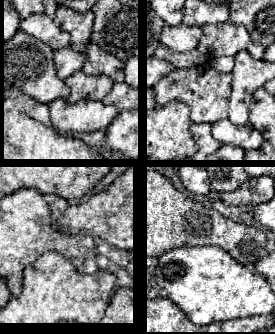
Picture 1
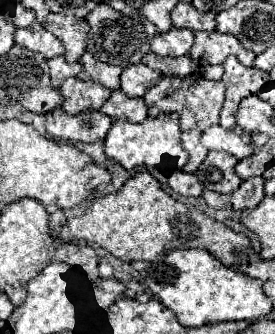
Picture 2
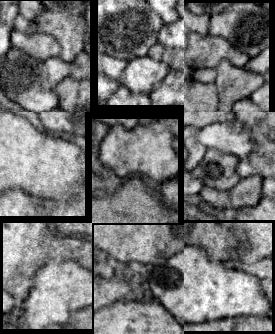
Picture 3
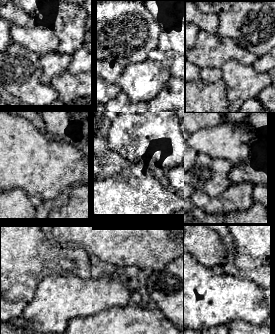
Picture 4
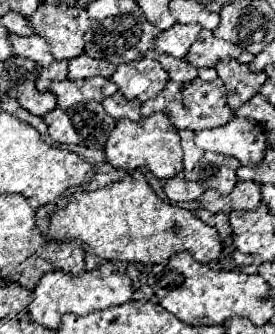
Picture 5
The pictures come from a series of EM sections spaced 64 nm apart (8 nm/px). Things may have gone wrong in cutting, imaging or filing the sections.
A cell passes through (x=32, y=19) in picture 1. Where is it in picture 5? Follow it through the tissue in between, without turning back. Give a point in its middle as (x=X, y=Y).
(x=34, y=48)

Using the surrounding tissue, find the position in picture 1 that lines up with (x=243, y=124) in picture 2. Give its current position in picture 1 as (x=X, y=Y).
(x=252, y=116)

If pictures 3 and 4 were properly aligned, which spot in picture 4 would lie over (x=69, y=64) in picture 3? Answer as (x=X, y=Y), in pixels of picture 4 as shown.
(x=69, y=57)

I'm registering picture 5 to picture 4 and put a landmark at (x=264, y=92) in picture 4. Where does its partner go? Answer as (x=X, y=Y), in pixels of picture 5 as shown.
(x=262, y=90)

